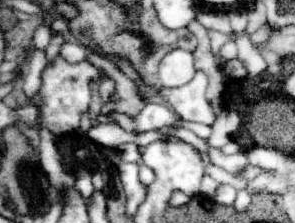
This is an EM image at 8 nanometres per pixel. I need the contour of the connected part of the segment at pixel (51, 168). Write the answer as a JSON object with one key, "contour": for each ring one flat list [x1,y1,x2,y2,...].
{"contour":[[40,130,40,166,58,192,62,192,72,180,72,176,64,172,62,158,56,148,56,138,48,130]]}

